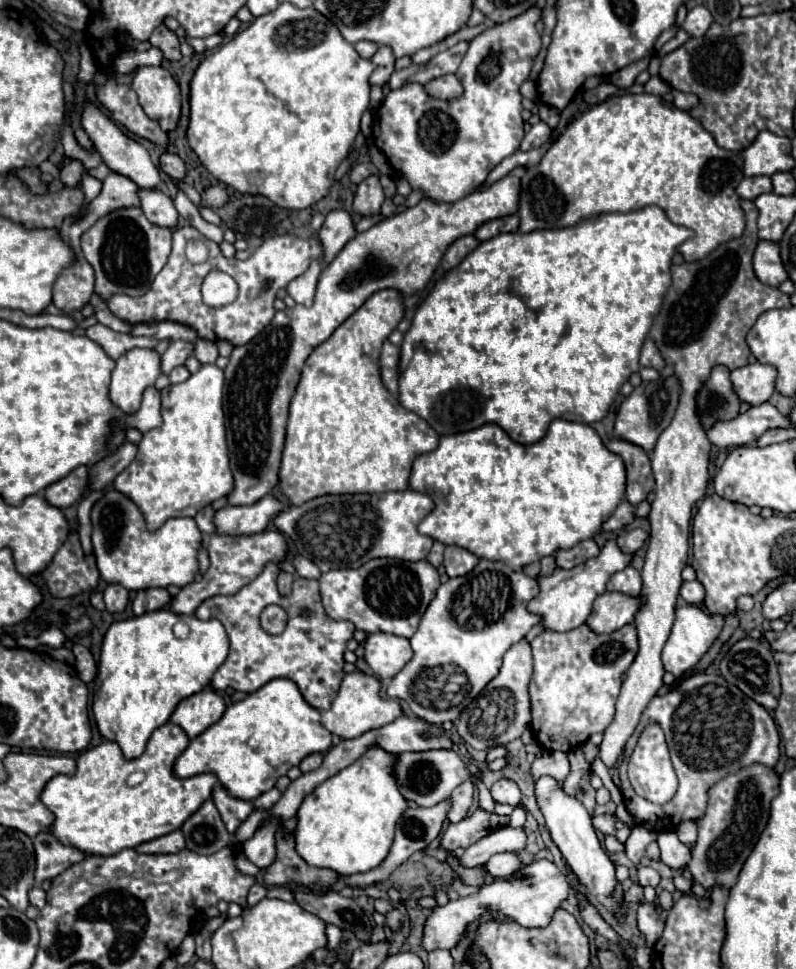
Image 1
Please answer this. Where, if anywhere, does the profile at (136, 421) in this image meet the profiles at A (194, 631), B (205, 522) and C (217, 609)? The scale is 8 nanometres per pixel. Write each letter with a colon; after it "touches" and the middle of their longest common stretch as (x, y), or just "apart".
A: apart
B: apart
C: apart

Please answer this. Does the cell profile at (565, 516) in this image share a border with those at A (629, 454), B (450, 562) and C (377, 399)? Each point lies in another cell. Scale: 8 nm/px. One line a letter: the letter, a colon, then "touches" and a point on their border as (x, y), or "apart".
A: touches (623, 464)
B: touches (465, 549)
C: touches (417, 457)

